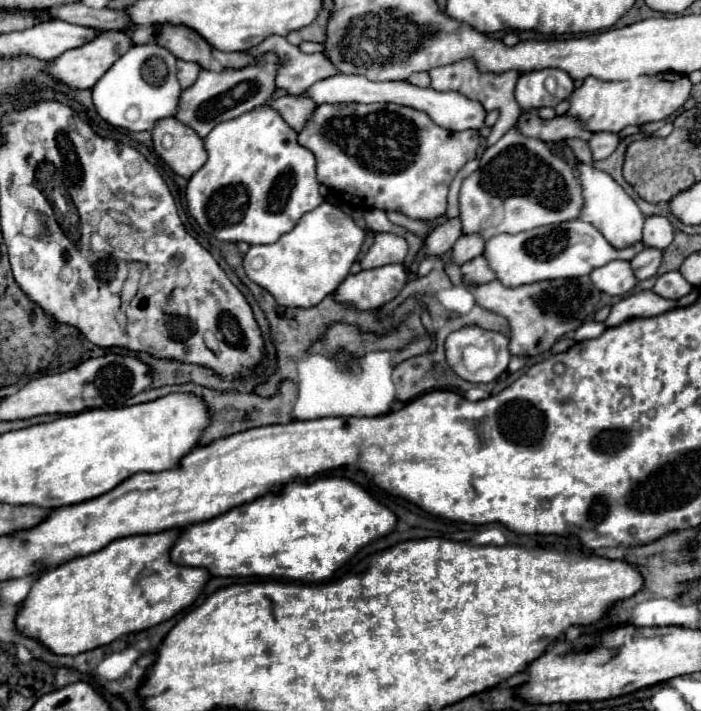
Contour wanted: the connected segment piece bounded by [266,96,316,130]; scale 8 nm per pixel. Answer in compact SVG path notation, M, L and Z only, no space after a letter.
M282 96L276 100L268 100L266 106L274 108L284 118L284 122L294 130L302 128L306 116L310 116L310 112L314 112L316 108L316 104L310 104L310 100L298 100L296 96Z

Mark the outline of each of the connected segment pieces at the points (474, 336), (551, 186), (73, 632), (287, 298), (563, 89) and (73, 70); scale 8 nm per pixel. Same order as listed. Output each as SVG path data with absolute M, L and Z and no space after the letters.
M464 326L460 330L454 330L446 338L446 362L448 366L464 380L472 384L486 384L496 378L500 378L502 372L506 372L510 362L510 350L508 350L508 338L500 332L486 330L480 326Z
M512 128L494 146L488 146L484 150L480 158L480 168L472 172L460 186L458 206L460 206L458 218L462 224L462 234L480 234L484 240L490 240L492 236L502 232L516 234L536 226L576 220L584 206L584 198L580 180L574 176L572 166L562 156L554 154L546 142L526 138L516 128Z
M178 530L120 538L94 554L74 558L52 570L44 570L40 576L34 578L28 596L18 608L14 620L16 630L26 638L38 640L54 654L76 656L98 646L106 646L124 634L140 632L172 618L176 612L190 606L198 598L202 586L210 578L206 576L204 568L170 564L168 550L170 544L174 542L174 536L178 536Z
M330 202L306 212L294 230L286 232L274 244L250 246L242 266L246 276L270 292L274 300L290 308L312 308L322 302L348 276L364 242L364 230L356 226L350 214Z
M556 68L534 70L520 74L516 82L516 102L522 110L542 108L542 106L556 106L558 102L566 100L574 90L574 80Z
M104 32L96 40L84 44L80 48L66 50L56 60L50 60L46 66L46 74L50 78L54 78L56 82L62 82L70 88L86 90L86 88L92 88L102 78L102 74L110 68L110 64L114 64L114 60L118 60L118 56L122 56L122 52L126 52L130 46L132 46L130 38L124 32Z

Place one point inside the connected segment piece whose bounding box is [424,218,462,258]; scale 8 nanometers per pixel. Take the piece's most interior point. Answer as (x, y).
(440, 241)

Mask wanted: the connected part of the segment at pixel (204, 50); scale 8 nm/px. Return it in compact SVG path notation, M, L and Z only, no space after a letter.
M166 26L158 36L158 44L166 46L176 58L196 62L204 70L210 70L212 48L194 30L184 26Z

